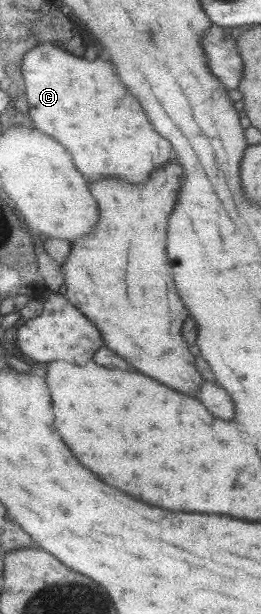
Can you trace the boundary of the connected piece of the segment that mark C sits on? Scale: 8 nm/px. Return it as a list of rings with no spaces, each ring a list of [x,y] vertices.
[[[45,42],[25,52],[20,68],[33,126],[61,142],[85,178],[117,176],[137,184],[153,168],[173,158],[171,144],[153,130],[139,102],[117,78],[111,62],[99,58],[89,62]]]

